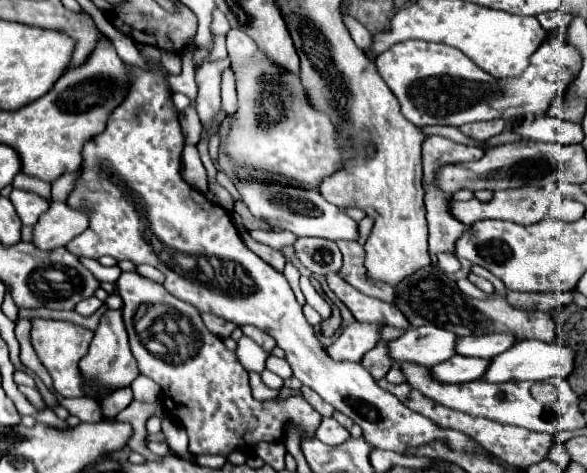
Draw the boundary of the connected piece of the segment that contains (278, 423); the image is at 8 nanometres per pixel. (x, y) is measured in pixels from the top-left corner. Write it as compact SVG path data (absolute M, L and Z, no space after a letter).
M135 271L121 273L117 289L123 299L121 313L139 371L161 387L167 415L185 427L193 455L209 453L227 457L239 449L253 451L259 443L283 443L289 427L299 429L301 439L315 437L323 417L301 395L269 401L253 399L247 371L235 351L229 351L219 337L207 333L201 313L191 303L179 301L163 285Z

